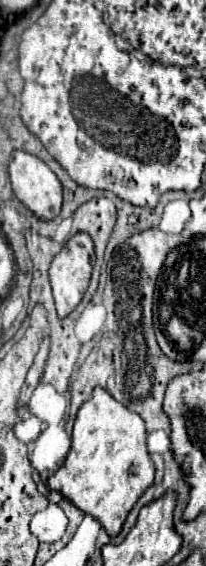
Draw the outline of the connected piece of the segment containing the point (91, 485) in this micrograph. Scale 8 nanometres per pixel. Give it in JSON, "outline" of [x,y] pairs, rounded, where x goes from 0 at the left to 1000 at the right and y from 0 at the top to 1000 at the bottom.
{"outline":[[[466,684],[447,701],[388,719],[369,744],[359,744],[359,765],[350,765],[350,790],[311,814],[311,822],[233,843],[233,860],[262,867],[291,867],[320,882],[340,882],[379,899],[398,899],[417,910],[466,913],[515,942],[534,949],[563,949],[631,906],[631,899],[660,892],[680,875],[738,857],[748,850],[748,818],[728,811],[728,800],[709,793],[709,754],[670,730],[602,719],[583,708],[563,708],[515,687]]]}

